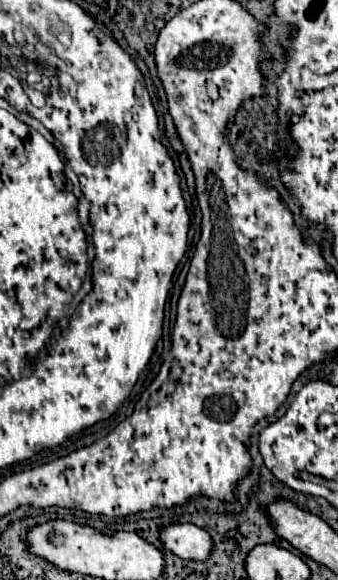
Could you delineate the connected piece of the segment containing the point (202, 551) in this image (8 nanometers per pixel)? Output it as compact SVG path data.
M196 524L160 526L160 540L166 550L184 560L206 560L212 548L210 534Z

